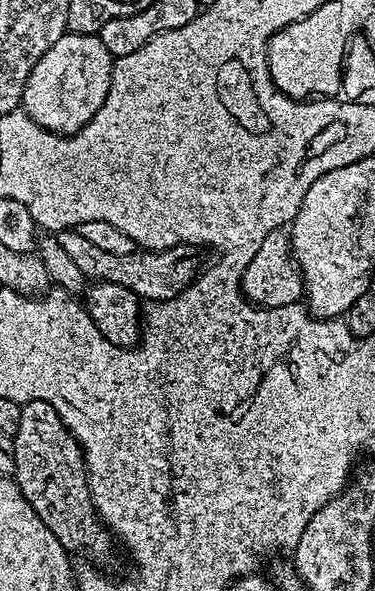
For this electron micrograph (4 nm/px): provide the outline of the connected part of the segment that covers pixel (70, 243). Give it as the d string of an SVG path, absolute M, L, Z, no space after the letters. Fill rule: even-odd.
M63 229L57 232L56 238L61 248L64 249L64 253L68 253L70 260L78 266L80 273L86 275L87 280L95 283L124 285L124 289L132 289L132 293L136 293L139 300L142 301L176 297L197 278L200 274L200 268L203 266L202 259L198 256L201 255L199 248L196 247L183 245L169 247L163 251L137 249L121 256L107 253L105 250L101 250L99 246L92 245L76 229Z

